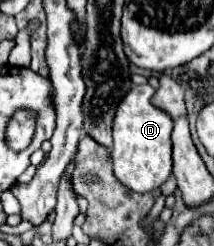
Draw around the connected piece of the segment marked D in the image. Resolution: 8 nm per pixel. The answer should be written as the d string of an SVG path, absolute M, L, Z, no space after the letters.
M133 85L131 93L123 97L119 109L115 111L113 121L113 163L115 163L115 177L129 189L137 193L147 193L159 189L167 177L171 175L171 129L173 119L167 111L155 107L151 103L155 89L145 85Z

